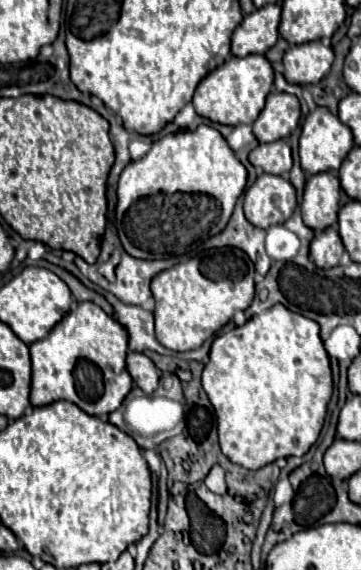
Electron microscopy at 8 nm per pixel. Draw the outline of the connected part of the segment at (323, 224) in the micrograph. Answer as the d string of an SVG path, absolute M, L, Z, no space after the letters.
M327 171L313 175L305 185L305 195L301 201L303 223L315 233L335 225L340 197L340 182L335 173Z

